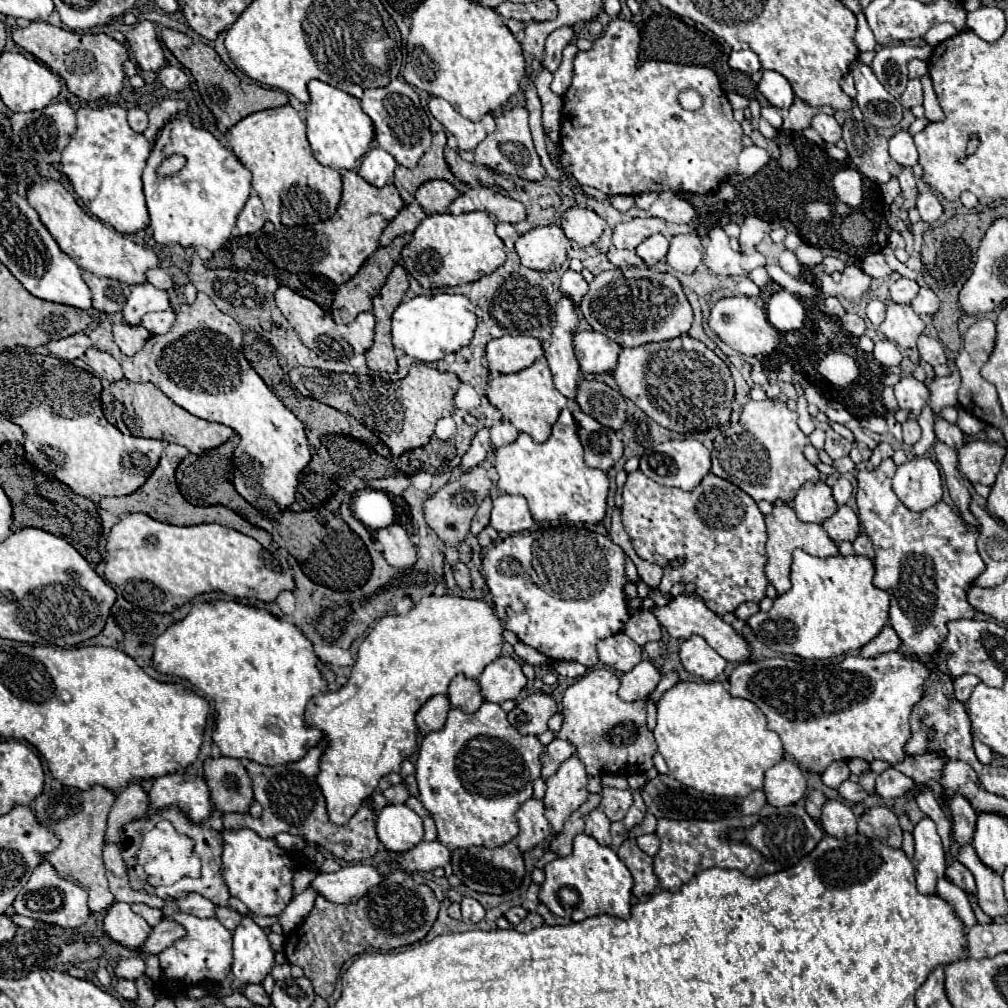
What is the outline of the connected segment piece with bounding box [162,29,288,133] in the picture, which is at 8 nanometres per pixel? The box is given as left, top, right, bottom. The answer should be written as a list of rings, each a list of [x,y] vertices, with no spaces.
[[[162,29],[162,41],[164,45],[172,51],[172,55],[192,73],[192,77],[196,79],[196,85],[200,89],[200,95],[206,103],[206,107],[212,111],[212,115],[216,118],[216,124],[221,132],[226,132],[230,127],[234,127],[240,119],[256,113],[256,111],[264,111],[264,109],[272,109],[272,107],[282,107],[288,103],[288,95],[284,91],[276,91],[276,89],[266,89],[260,85],[252,85],[252,83],[242,83],[232,71],[230,67],[220,59],[220,55],[204,45],[202,41],[196,41],[180,31],[174,29]]]

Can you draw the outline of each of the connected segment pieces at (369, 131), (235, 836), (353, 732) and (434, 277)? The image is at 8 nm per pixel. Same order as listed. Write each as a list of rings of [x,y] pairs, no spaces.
[[[318,79],[308,83],[308,93],[310,93],[310,103],[306,105],[308,109],[308,141],[312,145],[314,157],[330,167],[330,169],[358,169],[370,143],[374,139],[374,125],[372,119],[362,111],[360,101],[328,83],[322,83]]]
[[[238,829],[238,831],[224,831],[224,879],[230,887],[230,895],[238,897],[254,915],[280,915],[290,899],[294,897],[294,873],[306,867],[304,857],[296,855],[294,851],[282,849],[276,839],[264,839],[252,829]]]
[[[428,595],[428,597],[422,597],[418,601],[418,605],[408,613],[408,615],[386,615],[382,617],[374,627],[372,631],[368,633],[368,637],[362,641],[360,649],[358,649],[358,657],[356,657],[356,663],[352,667],[352,675],[348,679],[348,683],[338,691],[338,693],[326,693],[326,695],[318,695],[314,697],[310,703],[308,703],[308,709],[306,709],[306,723],[310,727],[316,727],[320,729],[326,739],[330,741],[330,747],[326,749],[326,753],[322,755],[322,761],[320,761],[320,773],[318,773],[318,785],[326,797],[326,805],[328,805],[328,815],[330,815],[330,821],[336,823],[336,825],[346,825],[350,821],[350,817],[358,811],[358,807],[362,805],[364,797],[372,795],[378,787],[378,781],[392,773],[392,771],[400,771],[400,765],[404,759],[408,759],[416,749],[418,749],[418,743],[416,743],[416,713],[418,709],[434,695],[440,695],[440,693],[446,693],[448,691],[448,685],[450,681],[454,679],[456,673],[464,673],[466,677],[472,677],[472,679],[478,679],[482,675],[482,671],[486,669],[486,665],[490,665],[494,659],[500,657],[500,651],[502,651],[502,645],[504,645],[504,619],[500,619],[494,611],[492,605],[488,605],[486,601],[482,599],[464,599],[464,597],[454,597],[454,595]]]
[[[488,211],[430,215],[416,227],[412,241],[402,249],[404,267],[422,287],[472,283],[482,275],[496,271],[506,261],[504,243],[494,229],[496,219]]]

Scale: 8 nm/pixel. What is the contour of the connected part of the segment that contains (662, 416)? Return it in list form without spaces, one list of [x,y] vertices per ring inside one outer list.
[[[688,335],[660,341],[660,343],[646,343],[632,349],[622,349],[618,357],[618,365],[612,371],[620,393],[634,401],[650,419],[660,423],[666,429],[678,433],[698,433],[708,431],[712,427],[724,427],[730,421],[732,413],[732,399],[734,399],[734,381],[726,363],[710,351],[702,341],[692,339]]]

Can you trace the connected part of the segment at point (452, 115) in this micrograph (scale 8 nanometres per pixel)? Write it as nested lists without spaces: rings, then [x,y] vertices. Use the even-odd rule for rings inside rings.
[[[436,95],[428,97],[428,109],[456,137],[460,149],[474,149],[496,127],[490,113],[474,123],[474,121],[462,117],[448,101],[444,101],[442,97],[436,97]]]

